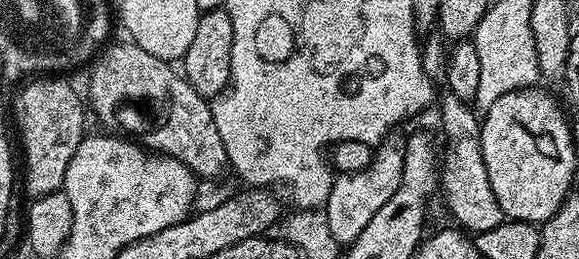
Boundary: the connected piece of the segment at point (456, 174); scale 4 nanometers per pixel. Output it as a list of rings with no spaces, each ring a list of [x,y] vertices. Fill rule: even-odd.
[[[444,92],[441,99],[441,127],[443,129],[443,137],[445,139],[445,151],[443,147],[443,156],[441,159],[441,172],[439,181],[442,192],[445,191],[445,199],[449,207],[450,213],[453,215],[453,220],[458,226],[464,230],[477,234],[486,232],[488,229],[493,229],[505,221],[505,216],[502,213],[502,206],[499,201],[495,201],[495,193],[491,191],[491,181],[487,178],[487,167],[483,162],[482,155],[482,139],[480,118],[471,111],[472,106],[465,103],[461,98],[455,97],[454,94]]]

